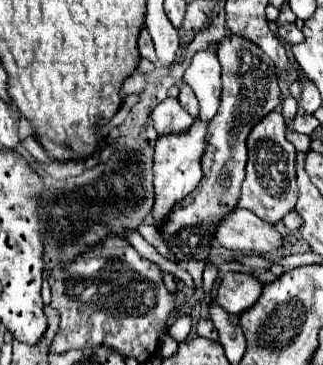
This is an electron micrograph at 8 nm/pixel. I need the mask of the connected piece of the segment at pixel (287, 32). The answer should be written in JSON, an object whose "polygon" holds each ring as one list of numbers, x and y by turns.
{"polygon":[[284,23,278,27,278,35,282,41,290,43,290,45,298,45,304,41,304,33,294,25,294,23]]}

